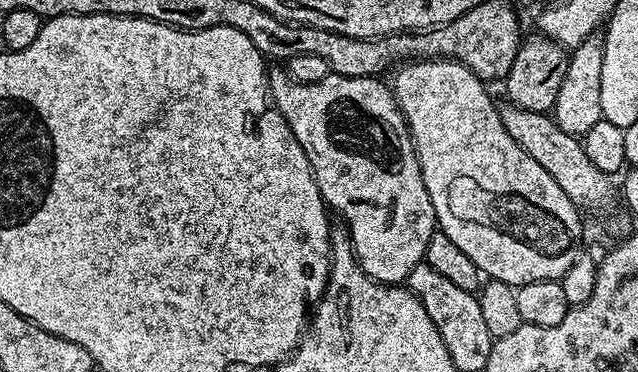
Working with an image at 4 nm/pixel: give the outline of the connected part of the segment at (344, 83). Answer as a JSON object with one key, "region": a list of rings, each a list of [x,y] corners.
{"region":[[[276,66],[268,74],[268,91],[275,108],[286,118],[294,138],[306,151],[318,190],[325,205],[341,216],[343,227],[352,239],[356,261],[364,273],[380,284],[403,285],[410,270],[424,260],[426,246],[438,231],[434,206],[422,182],[421,166],[409,134],[408,124],[387,83],[375,76],[350,78],[335,74],[322,82],[299,84],[288,77],[283,67]]]}

